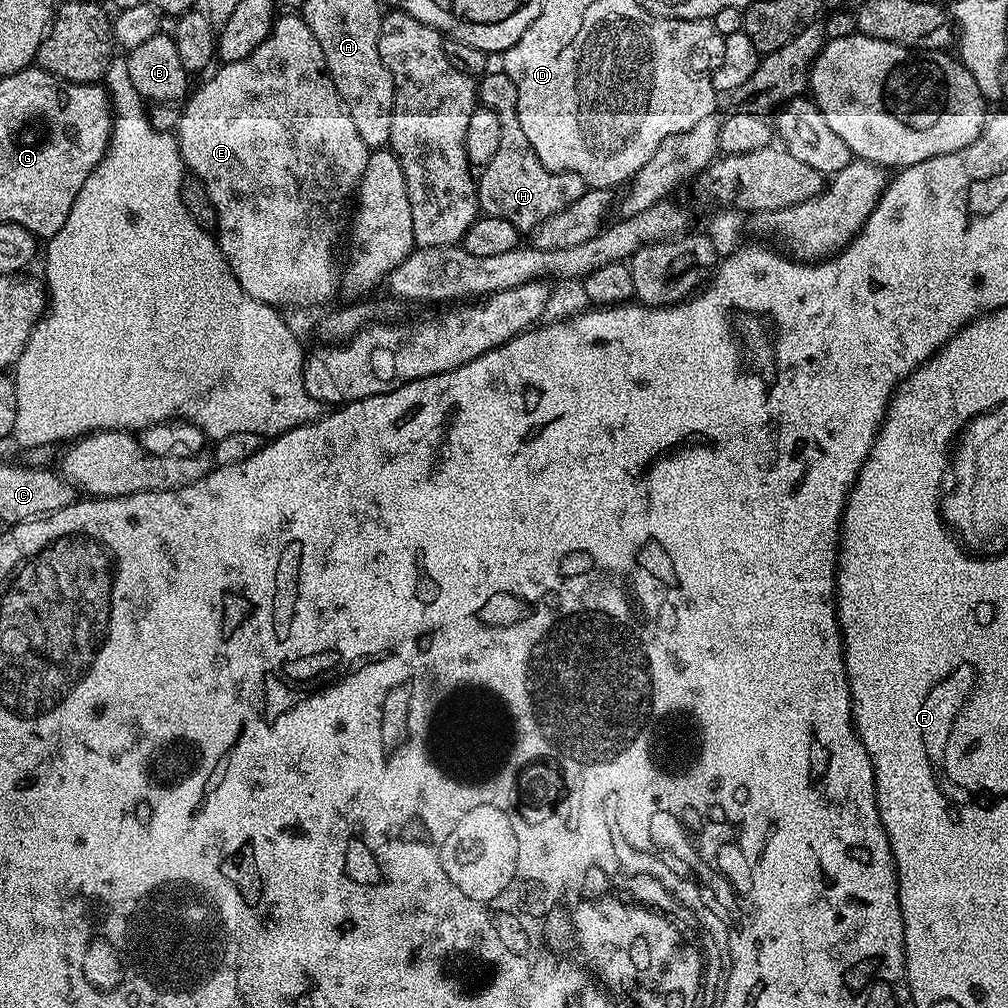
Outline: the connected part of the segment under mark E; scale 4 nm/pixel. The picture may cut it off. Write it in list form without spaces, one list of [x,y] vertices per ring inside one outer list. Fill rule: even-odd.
[[[284,14],[277,15],[272,22],[272,28],[268,36],[246,58],[238,62],[220,64],[217,72],[201,86],[193,91],[183,101],[184,109],[180,112],[180,125],[174,128],[176,143],[180,145],[180,157],[184,160],[184,167],[195,179],[200,181],[210,202],[216,211],[216,226],[214,235],[219,243],[222,254],[242,290],[250,294],[263,304],[281,306],[280,304],[297,304],[304,308],[307,304],[324,304],[332,300],[342,288],[342,264],[336,261],[336,251],[340,248],[340,235],[347,233],[350,228],[350,212],[344,209],[344,203],[357,195],[360,179],[366,170],[366,162],[370,155],[370,149],[362,138],[358,138],[358,130],[354,126],[354,118],[346,110],[338,90],[334,86],[332,76],[328,73],[326,58],[322,54],[322,46],[318,46],[318,38],[314,38],[314,30],[306,26],[303,15]]]

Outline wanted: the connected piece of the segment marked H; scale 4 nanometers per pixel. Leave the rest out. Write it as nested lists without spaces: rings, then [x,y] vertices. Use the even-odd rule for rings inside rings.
[[[484,73],[478,80],[478,100],[483,107],[498,114],[502,126],[502,143],[494,153],[494,158],[479,173],[476,180],[476,197],[483,215],[506,218],[521,233],[531,233],[539,224],[546,222],[554,214],[566,210],[586,191],[584,179],[573,172],[552,172],[534,154],[526,134],[522,134],[522,122],[518,122],[518,90],[506,73]]]

